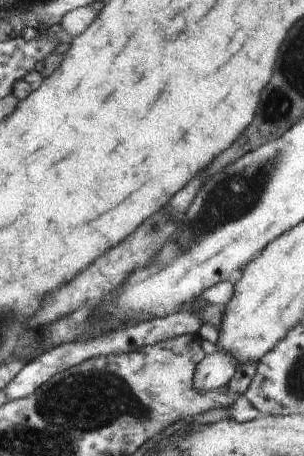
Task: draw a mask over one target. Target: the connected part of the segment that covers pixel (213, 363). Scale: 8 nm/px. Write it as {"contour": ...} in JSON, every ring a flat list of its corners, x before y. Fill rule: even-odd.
{"contour":[[217,349,212,355,203,354,203,357,196,365,193,377,193,387,201,393,219,390,223,385,227,385,239,368,235,357,223,353,221,349]]}

